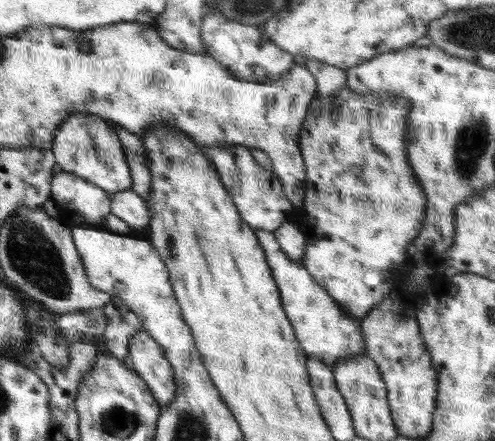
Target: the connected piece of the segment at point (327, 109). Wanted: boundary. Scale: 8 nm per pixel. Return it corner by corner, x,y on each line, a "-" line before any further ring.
345,85
341,90
330,96
318,96
309,105
309,114
303,121
301,133
299,133
299,143
301,155
306,169
306,189
305,203
303,203
302,213
307,221
305,230
305,254
303,254
303,265
307,271
315,278
317,284
325,288
330,296
333,296
353,318
361,321
373,306
380,304
389,294
389,289
393,285
393,273
399,271
399,267
408,263
407,245
410,245
419,235
425,219
425,209
427,207
427,198
422,189
411,164
407,158
407,117
411,111
409,102
397,94
389,91
375,91
367,94
357,94

